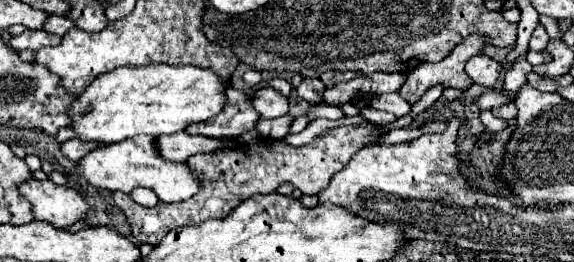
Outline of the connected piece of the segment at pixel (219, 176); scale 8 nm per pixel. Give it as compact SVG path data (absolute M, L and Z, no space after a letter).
M360 124L360 126L340 126L332 128L318 138L314 138L306 146L290 146L284 140L264 140L252 146L242 146L242 150L220 150L216 154L194 154L190 158L190 170L200 176L204 182L200 192L184 202L174 204L156 204L154 208L144 208L136 204L128 194L114 192L116 206L126 214L132 234L138 242L158 244L170 230L180 226L194 226L204 222L206 218L224 218L228 216L242 200L252 194L268 194L274 192L280 184L290 182L302 194L320 194L320 190L328 188L328 182L336 172L340 172L350 158L364 146L376 144L382 134L374 132L376 126Z

